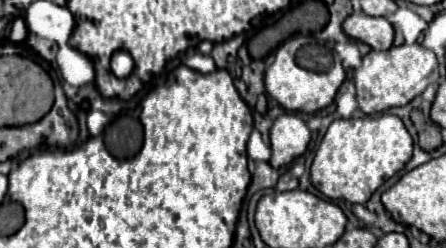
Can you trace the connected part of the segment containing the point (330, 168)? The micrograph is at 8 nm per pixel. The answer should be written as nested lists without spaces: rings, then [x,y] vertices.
[[[383,112],[378,116],[334,120],[314,156],[312,184],[332,200],[364,204],[368,198],[412,158],[414,142],[398,116]]]

